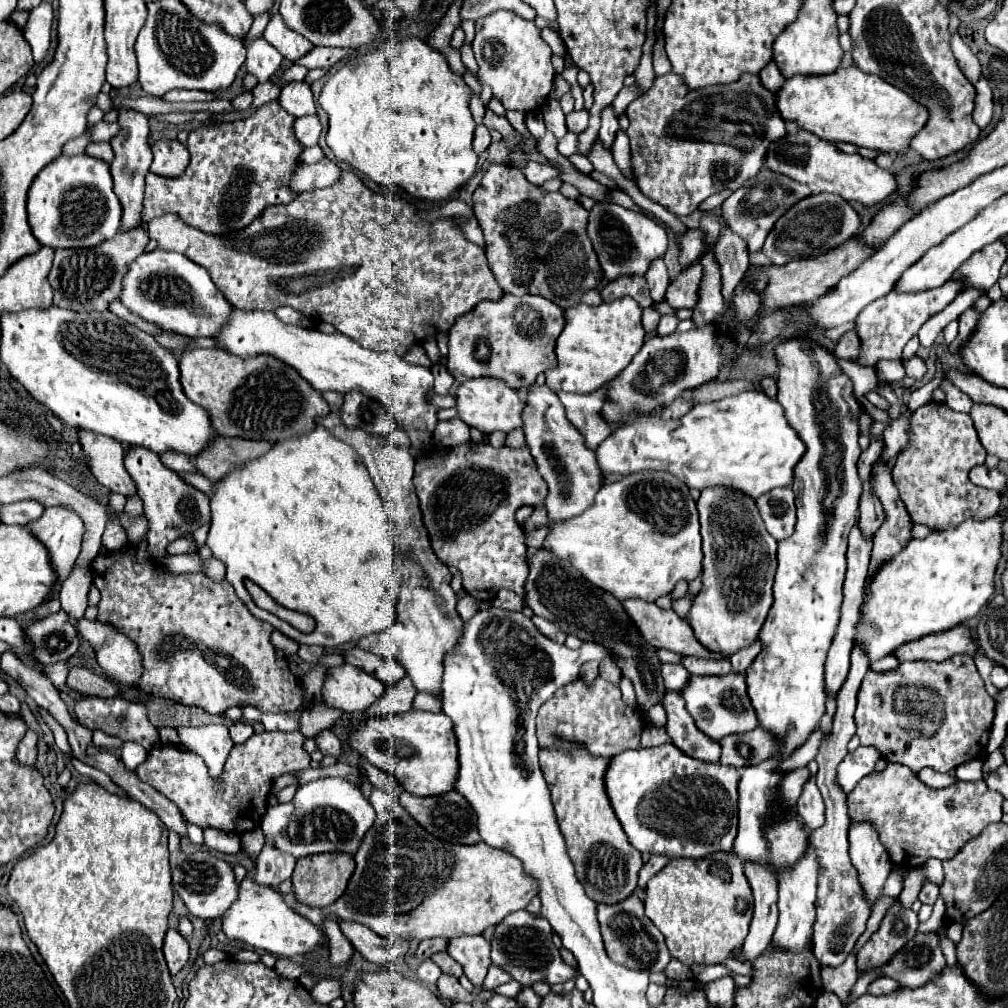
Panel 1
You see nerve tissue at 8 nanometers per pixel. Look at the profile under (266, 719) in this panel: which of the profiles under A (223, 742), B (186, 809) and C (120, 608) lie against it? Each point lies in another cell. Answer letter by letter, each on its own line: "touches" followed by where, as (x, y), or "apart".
A: apart
B: touches (273, 730)
C: touches (267, 711)

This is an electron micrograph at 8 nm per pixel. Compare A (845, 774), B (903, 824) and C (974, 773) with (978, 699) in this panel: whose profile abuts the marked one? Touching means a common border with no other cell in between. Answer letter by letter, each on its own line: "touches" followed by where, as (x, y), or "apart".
A: touches (873, 748)
B: touches (903, 765)
C: touches (969, 760)

